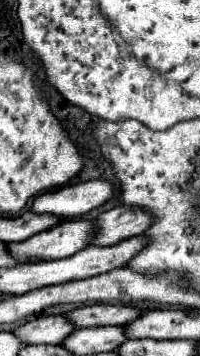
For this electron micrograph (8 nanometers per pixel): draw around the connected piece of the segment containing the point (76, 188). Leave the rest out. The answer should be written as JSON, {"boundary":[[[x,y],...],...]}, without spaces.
{"boundary":[[[90,180],[80,184],[68,184],[54,192],[40,194],[34,200],[34,212],[56,214],[64,218],[76,218],[106,204],[114,196],[114,184],[108,180]]]}

